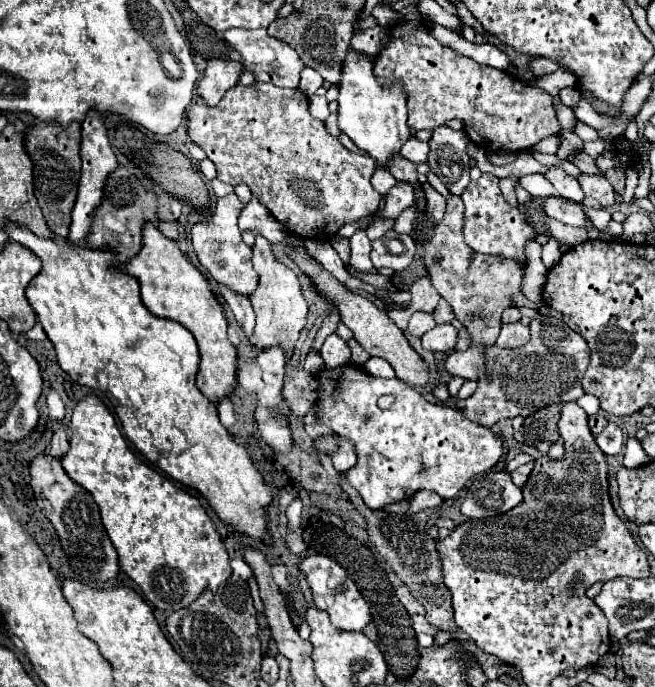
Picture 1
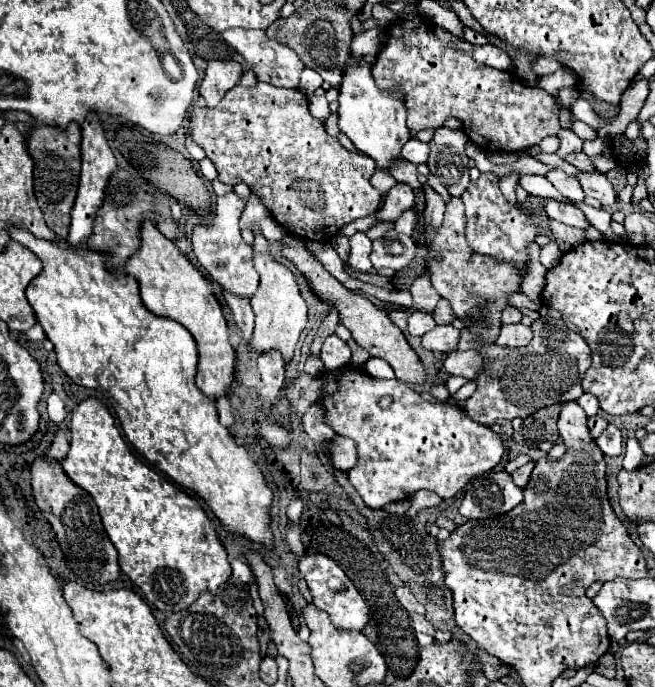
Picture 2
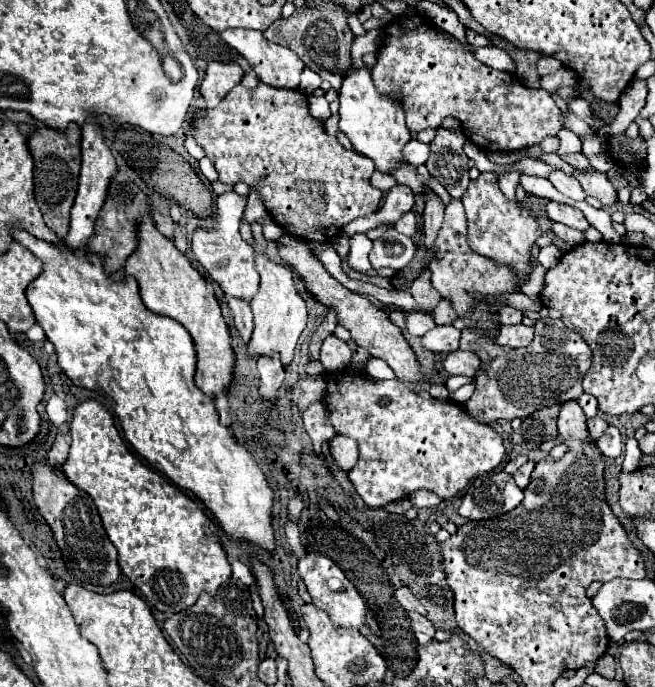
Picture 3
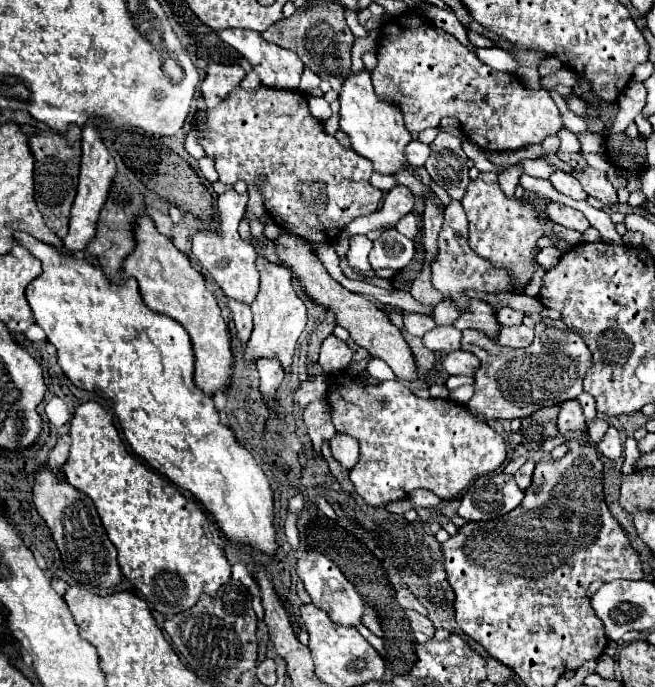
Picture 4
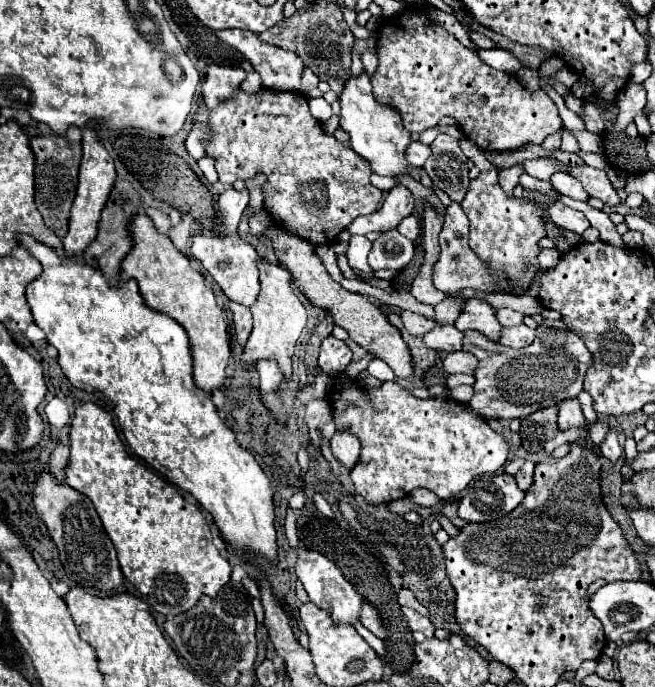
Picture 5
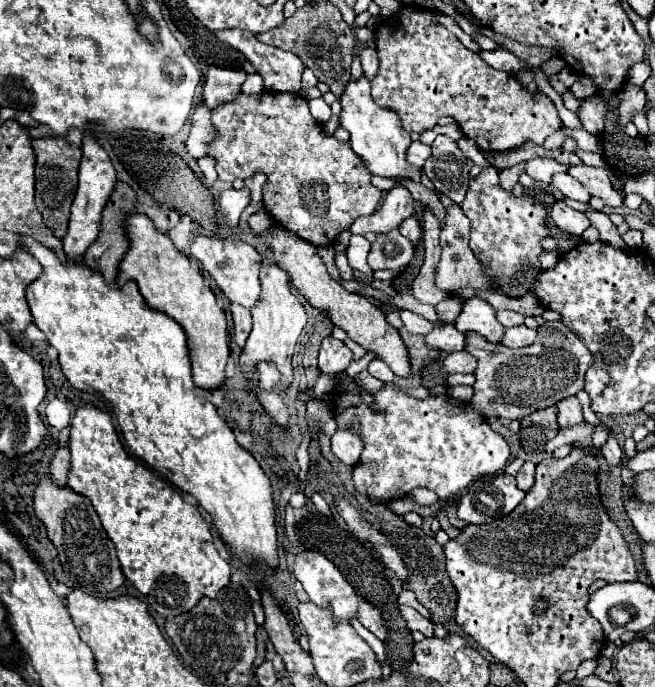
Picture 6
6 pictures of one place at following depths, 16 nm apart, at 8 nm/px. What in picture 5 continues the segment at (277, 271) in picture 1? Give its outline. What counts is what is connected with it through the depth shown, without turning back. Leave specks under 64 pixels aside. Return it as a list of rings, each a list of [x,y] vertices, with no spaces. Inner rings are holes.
[[[260,260],[260,284],[262,284],[260,296],[258,296],[256,304],[252,306],[254,328],[244,346],[244,354],[242,354],[240,362],[248,370],[258,360],[274,360],[274,362],[278,362],[278,368],[284,374],[282,382],[290,382],[292,380],[290,362],[292,362],[296,340],[306,326],[306,310],[304,310],[304,304],[298,300],[298,296],[294,294],[292,278],[278,264],[266,264],[264,260]]]

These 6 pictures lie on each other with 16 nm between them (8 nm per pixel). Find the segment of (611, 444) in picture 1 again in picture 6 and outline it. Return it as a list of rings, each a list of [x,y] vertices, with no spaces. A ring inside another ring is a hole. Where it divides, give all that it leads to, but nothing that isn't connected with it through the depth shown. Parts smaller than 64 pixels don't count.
[[[610,434],[608,442],[604,444],[604,448],[602,448],[600,452],[602,452],[602,456],[606,458],[606,462],[608,462],[610,468],[616,468],[616,466],[622,464],[622,448],[620,448],[620,444],[616,442],[614,434]]]

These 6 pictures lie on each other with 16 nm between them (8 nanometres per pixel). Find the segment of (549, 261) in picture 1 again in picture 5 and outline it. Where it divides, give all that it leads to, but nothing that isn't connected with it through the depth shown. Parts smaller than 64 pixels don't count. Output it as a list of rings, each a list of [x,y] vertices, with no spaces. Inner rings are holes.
[[[542,249],[542,252],[538,255],[538,261],[541,268],[547,270],[553,268],[560,260],[561,253],[557,249]]]

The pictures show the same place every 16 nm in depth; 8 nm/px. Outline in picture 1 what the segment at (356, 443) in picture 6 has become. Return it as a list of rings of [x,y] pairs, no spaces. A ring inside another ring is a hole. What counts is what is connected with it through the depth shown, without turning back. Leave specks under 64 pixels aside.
[[[338,438],[338,448],[332,456],[332,466],[338,470],[338,472],[346,472],[350,470],[352,466],[356,464],[356,450],[354,450],[354,444],[348,440],[348,438]]]

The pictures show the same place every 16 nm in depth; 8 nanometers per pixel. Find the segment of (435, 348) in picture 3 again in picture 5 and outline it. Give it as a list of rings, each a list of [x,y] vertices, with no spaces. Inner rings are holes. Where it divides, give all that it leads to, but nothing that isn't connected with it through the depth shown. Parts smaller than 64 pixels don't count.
[[[436,326],[424,336],[424,342],[432,350],[440,352],[456,352],[462,350],[462,332],[456,330],[454,326]]]

